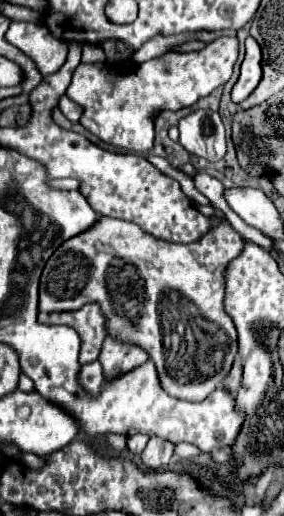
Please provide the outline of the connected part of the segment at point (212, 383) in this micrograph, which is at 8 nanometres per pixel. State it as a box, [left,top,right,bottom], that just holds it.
[39,218,241,402]

